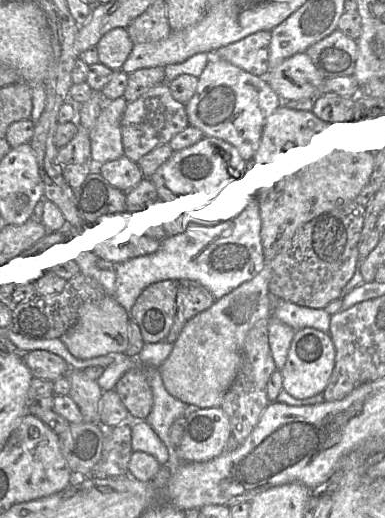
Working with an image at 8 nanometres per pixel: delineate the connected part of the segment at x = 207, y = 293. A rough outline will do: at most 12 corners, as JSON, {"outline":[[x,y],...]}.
{"outline":[[179,280],[174,321],[174,344],[186,323],[215,298],[199,281]]}

